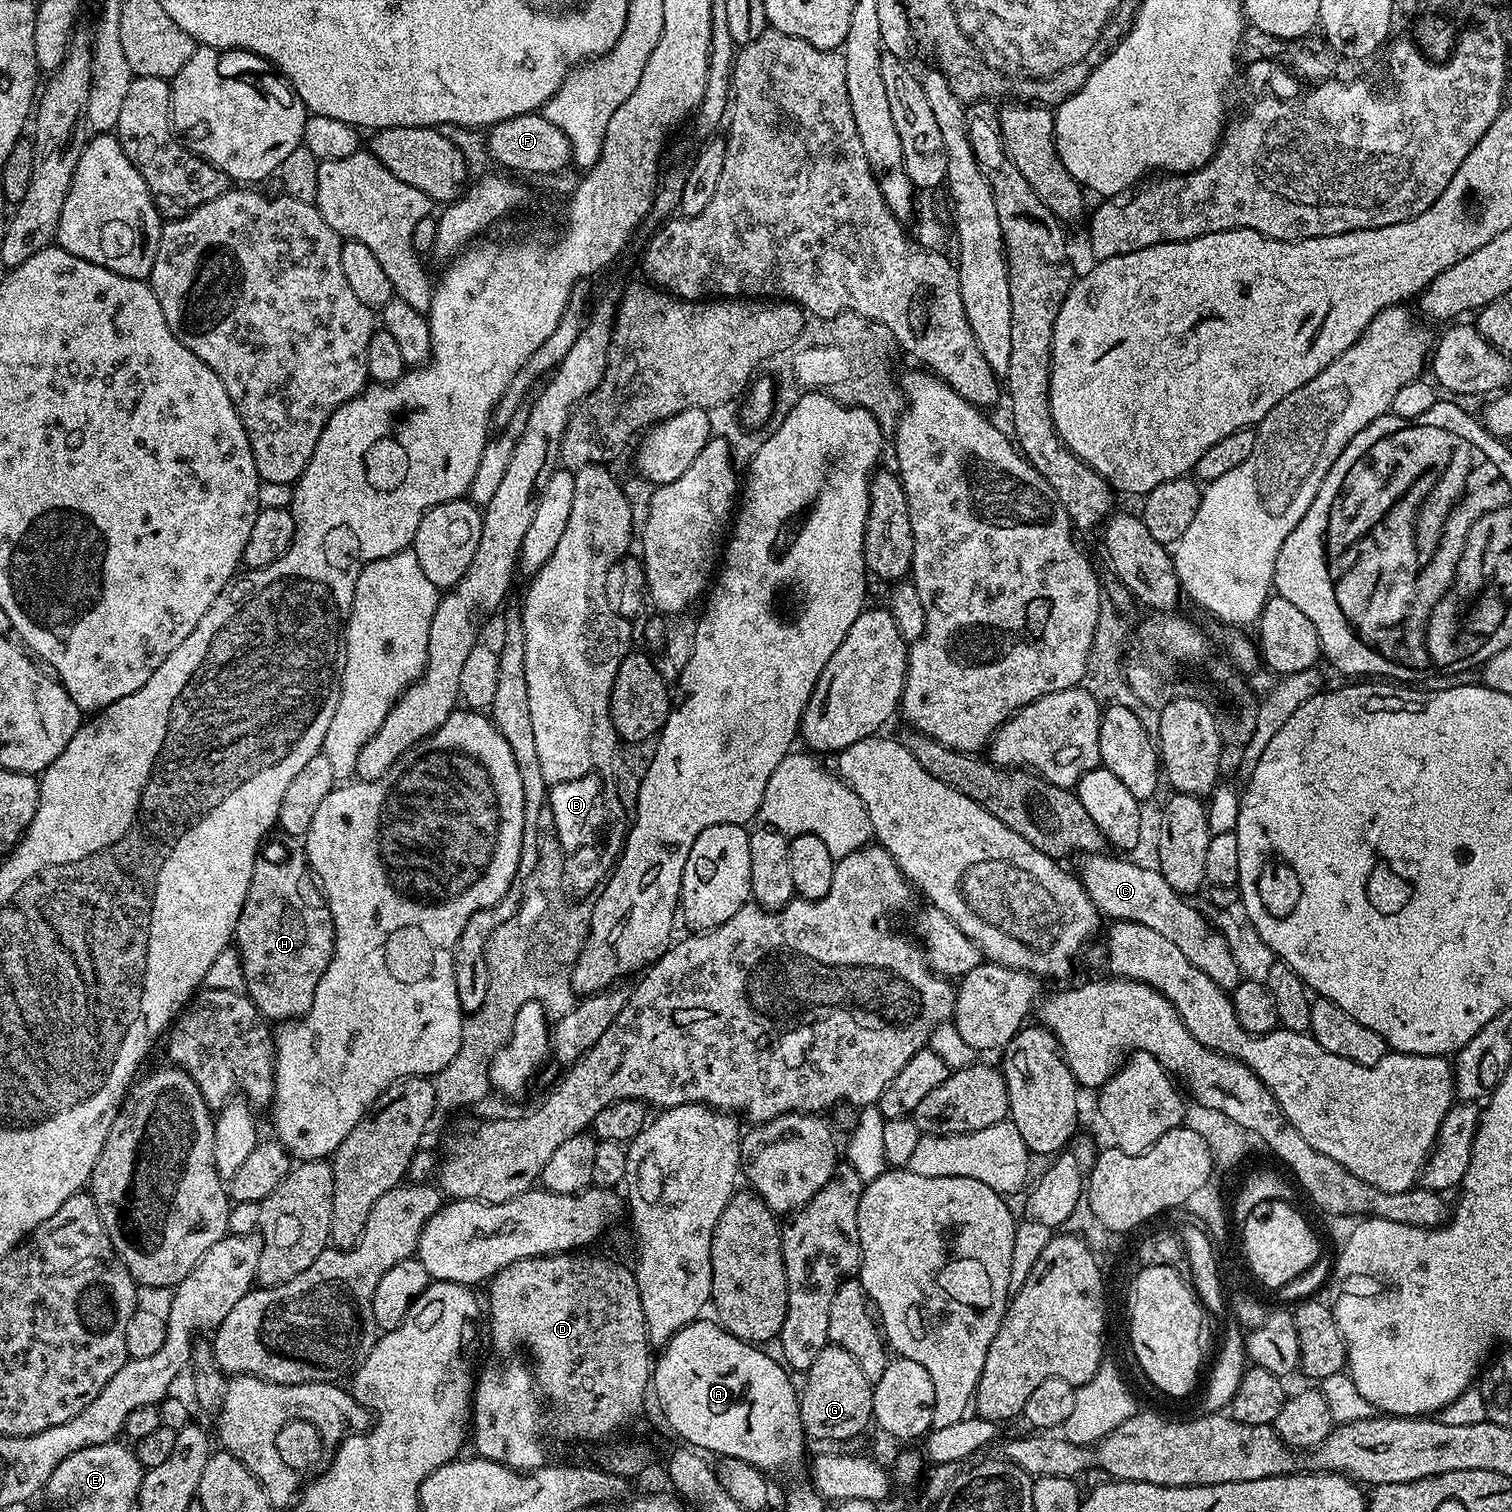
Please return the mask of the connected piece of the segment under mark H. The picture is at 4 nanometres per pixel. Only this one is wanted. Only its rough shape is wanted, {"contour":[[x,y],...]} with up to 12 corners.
{"contour":[[296,838],[265,843],[234,937],[268,1022],[305,1016],[336,948]]}

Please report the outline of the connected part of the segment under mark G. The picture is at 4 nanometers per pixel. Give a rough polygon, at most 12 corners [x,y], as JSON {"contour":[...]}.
{"contour":[[828,1343],[799,1389],[805,1437],[873,1423],[873,1381]]}

